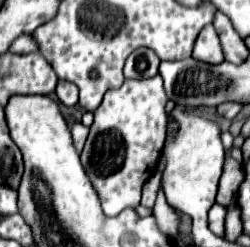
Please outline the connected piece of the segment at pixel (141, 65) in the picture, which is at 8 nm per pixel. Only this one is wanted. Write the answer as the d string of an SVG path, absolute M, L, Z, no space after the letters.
M138 48L134 50L124 66L124 78L152 78L158 74L160 60L156 58L156 52L150 48Z

